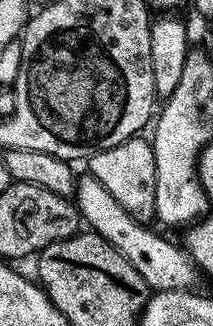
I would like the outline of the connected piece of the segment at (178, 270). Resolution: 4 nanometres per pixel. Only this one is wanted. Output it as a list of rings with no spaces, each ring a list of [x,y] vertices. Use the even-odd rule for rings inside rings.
[[[90,172],[80,173],[76,177],[73,201],[80,219],[86,225],[88,222],[91,225],[88,227],[94,233],[109,240],[109,244],[113,244],[113,248],[117,248],[117,252],[121,252],[121,256],[125,256],[125,260],[129,260],[129,264],[133,264],[133,268],[141,272],[141,276],[152,291],[186,290],[195,286],[193,285],[195,278],[197,279],[195,263],[187,257],[184,247],[179,244],[174,246],[169,239],[162,238],[155,230],[150,230],[152,228],[150,225],[125,212],[125,208],[121,208],[121,204],[117,204],[117,200],[109,196],[109,188],[105,188],[105,184],[101,184],[101,180],[94,178]]]

